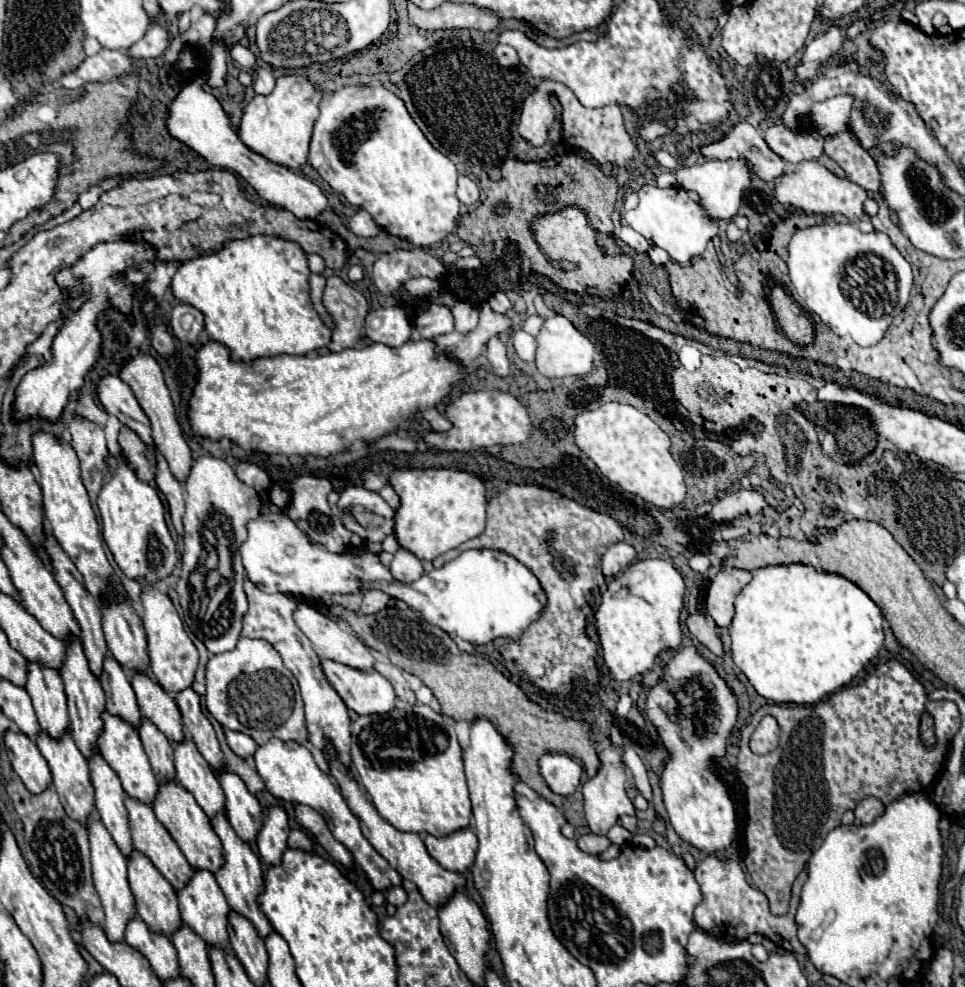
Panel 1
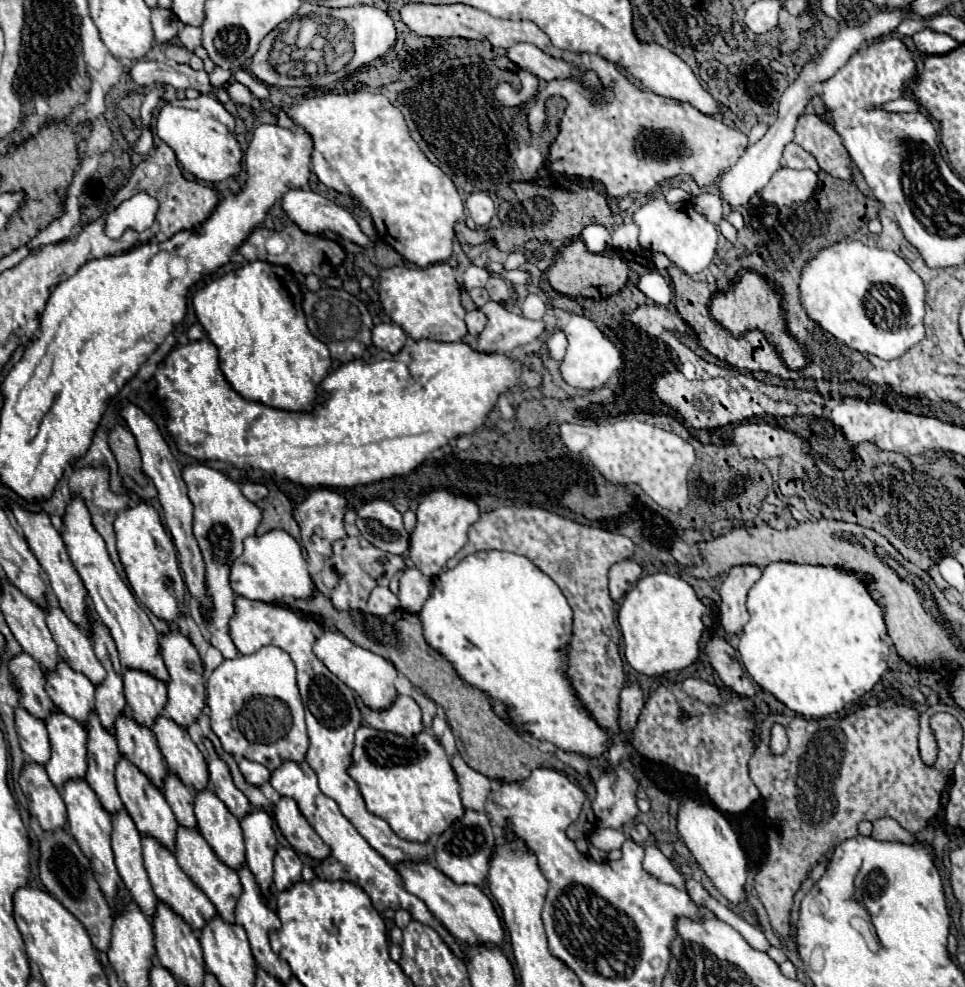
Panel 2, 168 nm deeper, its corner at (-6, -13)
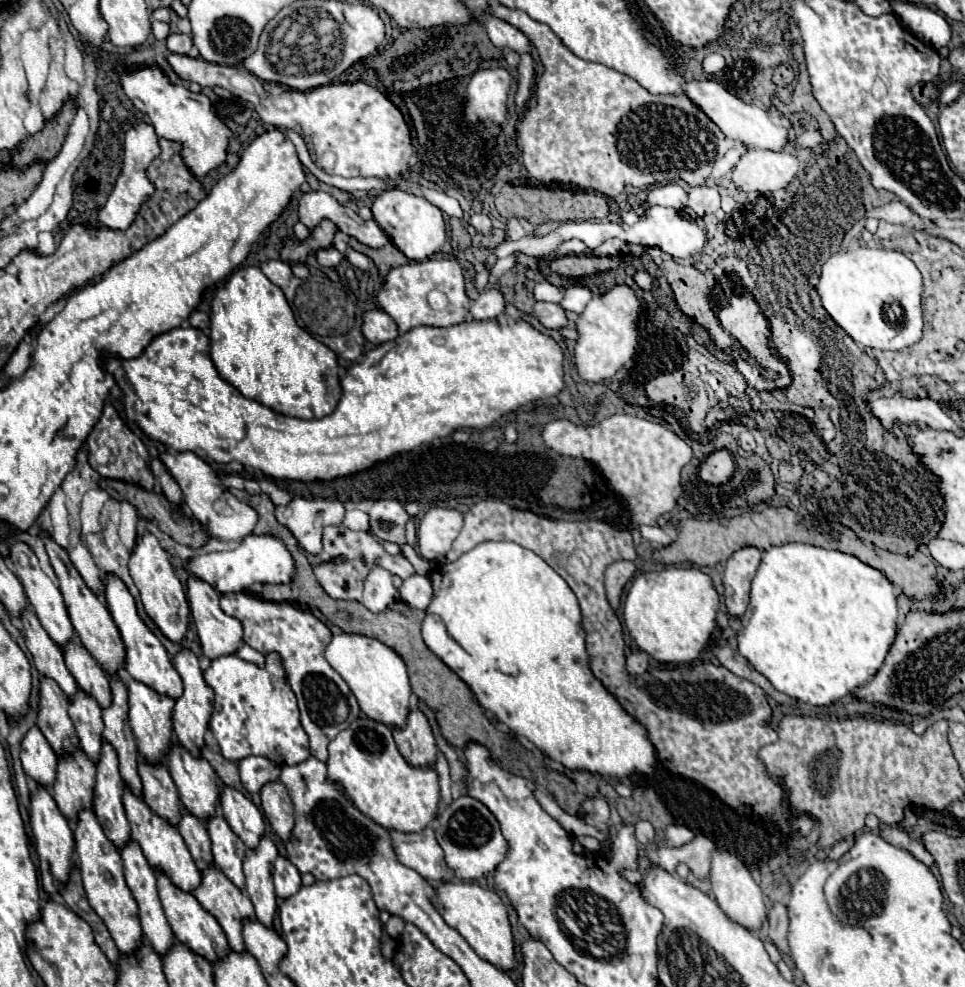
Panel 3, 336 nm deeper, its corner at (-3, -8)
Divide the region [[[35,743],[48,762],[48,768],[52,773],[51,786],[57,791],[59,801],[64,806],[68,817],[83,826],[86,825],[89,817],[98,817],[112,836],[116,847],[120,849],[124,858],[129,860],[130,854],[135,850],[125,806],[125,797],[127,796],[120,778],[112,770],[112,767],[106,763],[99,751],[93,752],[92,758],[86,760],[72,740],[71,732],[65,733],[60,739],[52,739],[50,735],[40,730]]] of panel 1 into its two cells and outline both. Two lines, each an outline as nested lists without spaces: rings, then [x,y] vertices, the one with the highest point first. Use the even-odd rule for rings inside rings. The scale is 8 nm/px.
[[[40,730],[35,743],[48,762],[48,768],[52,773],[51,786],[57,791],[65,813],[73,821],[78,821],[85,826],[89,817],[96,816],[95,789],[91,780],[88,760],[80,753],[76,743],[72,740],[71,732],[65,733],[60,739],[52,739],[50,735]]]
[[[99,751],[93,752],[88,765],[95,789],[96,817],[102,821],[124,858],[129,860],[130,854],[135,850],[125,806],[127,796],[120,778]]]

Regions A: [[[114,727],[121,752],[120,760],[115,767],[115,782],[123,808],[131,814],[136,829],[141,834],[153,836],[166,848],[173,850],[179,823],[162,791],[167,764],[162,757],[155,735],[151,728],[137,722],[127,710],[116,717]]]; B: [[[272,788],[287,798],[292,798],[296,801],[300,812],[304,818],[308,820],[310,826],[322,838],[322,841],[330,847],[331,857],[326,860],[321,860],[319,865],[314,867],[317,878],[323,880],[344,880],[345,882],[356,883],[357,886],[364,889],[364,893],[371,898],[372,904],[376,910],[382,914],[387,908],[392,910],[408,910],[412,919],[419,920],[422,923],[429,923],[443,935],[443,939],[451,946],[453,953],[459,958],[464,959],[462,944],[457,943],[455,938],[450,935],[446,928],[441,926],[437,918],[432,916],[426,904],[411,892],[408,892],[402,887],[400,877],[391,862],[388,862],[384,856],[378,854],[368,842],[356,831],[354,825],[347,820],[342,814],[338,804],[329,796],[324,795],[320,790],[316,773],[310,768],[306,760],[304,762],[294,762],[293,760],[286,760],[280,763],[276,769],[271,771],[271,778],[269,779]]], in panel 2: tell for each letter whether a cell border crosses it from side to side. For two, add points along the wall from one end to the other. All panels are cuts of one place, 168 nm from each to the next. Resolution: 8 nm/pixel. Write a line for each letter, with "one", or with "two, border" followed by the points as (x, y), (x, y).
A: two, border (121, 756), (123, 755), (129, 759), (161, 789)
B: one

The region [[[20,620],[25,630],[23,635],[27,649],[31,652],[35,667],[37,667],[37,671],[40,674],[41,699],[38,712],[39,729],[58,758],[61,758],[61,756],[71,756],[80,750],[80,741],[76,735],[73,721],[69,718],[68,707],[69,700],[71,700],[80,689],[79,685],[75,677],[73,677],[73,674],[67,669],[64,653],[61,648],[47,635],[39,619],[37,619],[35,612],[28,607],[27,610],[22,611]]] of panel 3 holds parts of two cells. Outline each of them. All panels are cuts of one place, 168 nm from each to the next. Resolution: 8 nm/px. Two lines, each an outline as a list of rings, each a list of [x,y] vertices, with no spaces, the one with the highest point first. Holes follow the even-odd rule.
[[[30,607],[22,611],[20,620],[25,630],[23,635],[27,649],[31,652],[40,676],[54,679],[68,700],[71,700],[80,688],[73,674],[67,669],[61,648],[47,635]]]
[[[40,676],[38,726],[58,758],[80,750],[73,721],[69,718],[69,700],[54,679]]]

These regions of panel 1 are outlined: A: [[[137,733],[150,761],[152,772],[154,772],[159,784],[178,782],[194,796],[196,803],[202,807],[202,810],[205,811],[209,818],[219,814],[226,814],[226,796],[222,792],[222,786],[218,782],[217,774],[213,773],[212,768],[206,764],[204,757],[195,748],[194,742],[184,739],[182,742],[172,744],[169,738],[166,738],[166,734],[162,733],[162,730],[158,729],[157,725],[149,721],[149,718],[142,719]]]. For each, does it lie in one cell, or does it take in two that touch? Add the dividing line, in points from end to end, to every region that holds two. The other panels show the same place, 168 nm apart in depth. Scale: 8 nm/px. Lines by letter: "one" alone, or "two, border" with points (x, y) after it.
A: two, border (173, 744), (171, 758), (174, 763), (175, 781)

